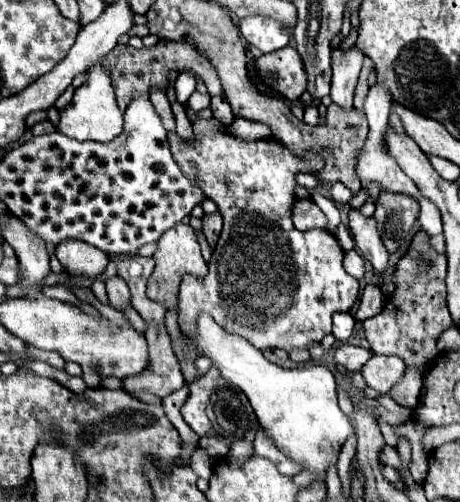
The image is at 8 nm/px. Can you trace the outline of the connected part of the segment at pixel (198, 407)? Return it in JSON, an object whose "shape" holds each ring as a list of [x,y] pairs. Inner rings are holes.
{"shape":[[[210,369],[206,375],[190,383],[190,395],[182,405],[182,417],[200,437],[224,437],[236,441],[258,431],[258,419],[246,395],[238,387],[224,381],[216,369]]]}

